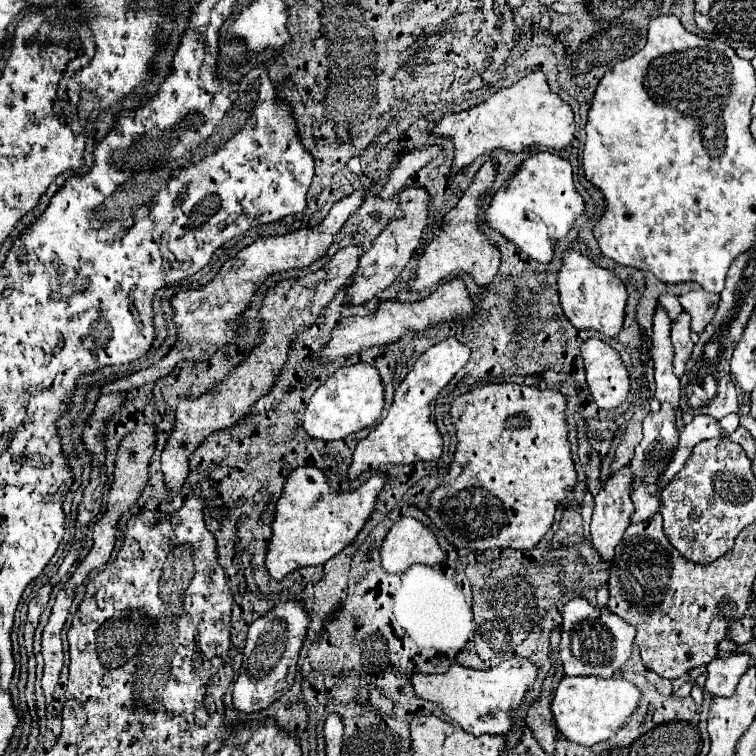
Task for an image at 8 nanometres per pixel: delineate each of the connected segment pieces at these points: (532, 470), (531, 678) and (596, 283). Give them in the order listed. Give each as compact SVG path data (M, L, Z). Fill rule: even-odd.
M502 382L502 384L486 384L480 388L474 388L462 396L458 396L452 402L452 422L456 426L458 432L458 446L456 446L456 454L454 460L450 464L448 476L444 480L444 484L440 484L432 498L430 498L430 506L428 506L428 516L432 518L432 522L440 528L440 532L458 548L472 548L472 550L488 550L488 548L534 548L544 534L550 530L552 522L554 522L554 512L558 508L558 504L574 492L576 482L578 482L578 474L574 468L574 460L570 454L570 442L568 442L568 424L566 424L566 404L568 398L558 392L558 390L550 390L550 388L536 388L536 386L526 386L526 384L510 384L510 382Z
M516 656L488 670L468 668L460 678L458 678L458 668L464 666L452 664L444 674L414 674L412 682L416 694L424 700L438 702L452 722L456 722L474 736L512 732L516 728L514 714L526 702L526 692L536 682L538 666L528 658Z
M568 250L564 254L564 266L558 274L558 294L560 294L560 306L566 314L566 318L578 328L578 330L596 330L604 336L618 336L618 332L624 326L626 316L626 286L620 282L618 276L614 276L610 270L600 268L594 262L588 262L586 256L582 256L578 250Z

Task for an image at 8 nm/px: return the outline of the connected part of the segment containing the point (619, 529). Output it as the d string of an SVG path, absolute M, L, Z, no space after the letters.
M626 466L618 470L614 476L610 476L604 488L594 498L596 506L594 506L592 524L590 524L590 536L592 536L592 544L596 552L606 564L610 564L610 560L614 558L614 548L622 540L624 530L630 526L630 514L634 512L634 506L630 502L630 484L632 484L632 470Z

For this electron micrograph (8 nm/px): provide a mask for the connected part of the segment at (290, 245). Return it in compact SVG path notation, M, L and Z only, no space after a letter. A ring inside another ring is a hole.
M362 190L352 192L350 196L342 198L340 202L336 202L330 208L326 218L318 226L300 228L300 230L294 230L294 232L284 234L284 236L262 236L262 238L258 238L250 246L236 252L234 258L224 262L222 268L218 270L218 274L214 276L214 280L210 280L206 286L196 288L196 290L178 292L176 296L172 296L170 304L174 308L174 326L178 330L176 344L154 366L140 370L140 372L134 372L130 376L118 378L114 382L102 384L100 394L114 394L114 392L130 390L134 386L142 386L146 382L154 382L154 380L170 374L180 360L202 360L202 358L206 358L206 354L214 354L216 348L228 344L228 342L234 342L232 322L236 318L240 318L244 308L250 304L250 298L258 290L260 282L266 280L266 276L270 276L278 270L306 268L312 262L316 262L328 250L328 246L332 244L334 234L342 228L342 224L350 218L350 214L354 214L356 208L362 204L362 198L364 198Z

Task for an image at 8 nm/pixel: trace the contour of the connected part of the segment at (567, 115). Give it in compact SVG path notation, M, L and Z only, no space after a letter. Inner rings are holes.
M530 72L520 82L490 96L486 102L458 114L444 116L434 128L434 134L452 138L456 146L452 172L458 172L478 156L496 148L522 152L524 148L538 144L556 152L564 150L574 138L574 112L556 92L552 92L544 72Z

